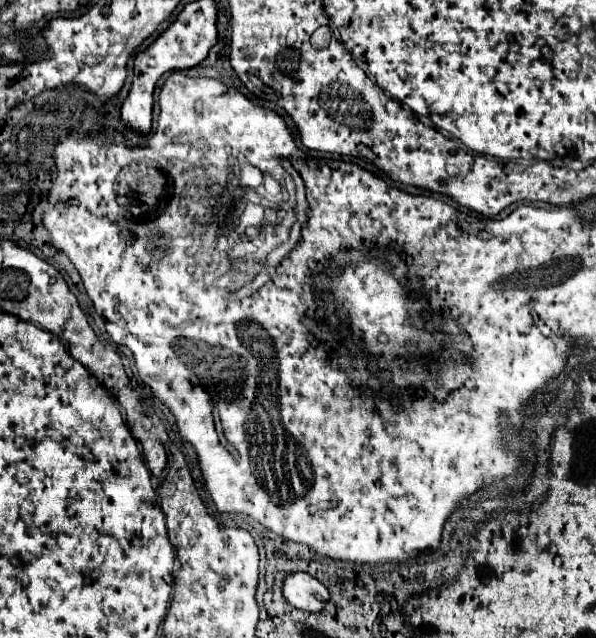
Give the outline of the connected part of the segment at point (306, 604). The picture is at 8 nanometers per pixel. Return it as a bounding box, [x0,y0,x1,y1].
[283,571,329,613]

